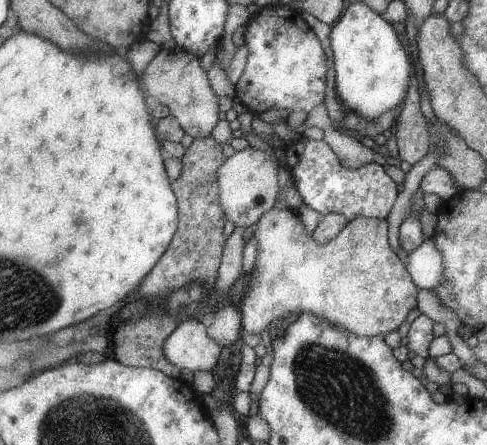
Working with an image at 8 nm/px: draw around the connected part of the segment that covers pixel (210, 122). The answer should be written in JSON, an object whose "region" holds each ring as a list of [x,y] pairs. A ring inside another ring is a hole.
{"region":[[[163,47],[156,58],[150,59],[140,82],[149,98],[170,109],[171,115],[193,140],[211,135],[220,121],[219,97],[210,86],[208,74],[202,70],[194,52]]]}

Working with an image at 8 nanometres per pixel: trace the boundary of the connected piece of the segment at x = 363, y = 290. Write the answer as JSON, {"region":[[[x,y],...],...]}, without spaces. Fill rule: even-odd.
{"region":[[[272,208],[256,223],[253,238],[257,241],[256,261],[251,271],[247,291],[238,308],[242,330],[262,333],[270,324],[292,314],[313,315],[329,324],[341,327],[358,337],[384,336],[396,331],[406,316],[417,308],[420,289],[414,284],[406,266],[388,242],[388,222],[385,219],[359,217],[346,224],[336,238],[318,244],[308,234],[298,214],[288,208]]]}

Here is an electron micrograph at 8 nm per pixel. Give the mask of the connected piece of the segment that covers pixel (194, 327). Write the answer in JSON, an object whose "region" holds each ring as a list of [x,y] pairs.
{"region":[[[197,318],[182,321],[164,344],[168,361],[177,368],[212,371],[220,356],[219,342],[208,336],[206,326]]]}

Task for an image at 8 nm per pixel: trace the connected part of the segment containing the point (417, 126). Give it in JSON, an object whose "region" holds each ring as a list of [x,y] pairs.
{"region":[[[413,73],[404,98],[404,108],[398,116],[398,131],[396,132],[399,159],[410,165],[416,164],[429,154],[427,119],[420,109],[417,87],[418,82]]]}

